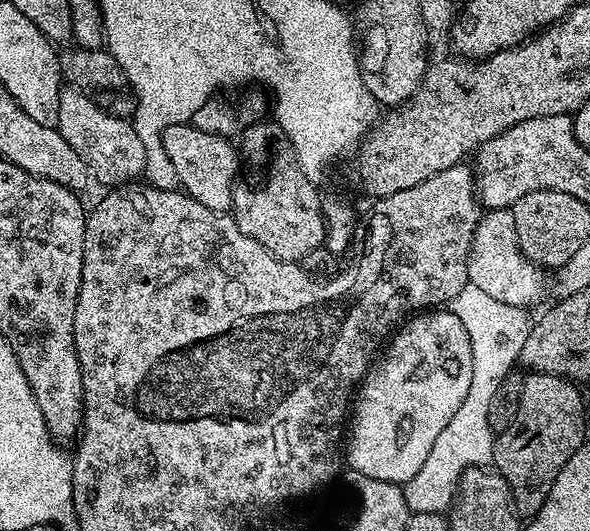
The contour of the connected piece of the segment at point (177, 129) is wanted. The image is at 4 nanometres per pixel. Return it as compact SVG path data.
M173 124L160 133L169 171L175 172L186 195L210 210L227 213L233 207L234 182L240 172L240 152L225 136L204 133L189 124Z

